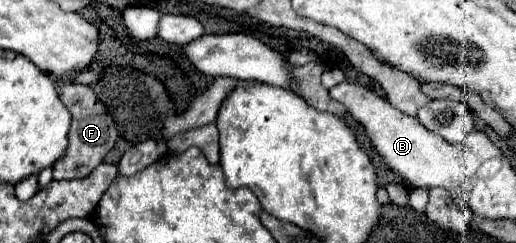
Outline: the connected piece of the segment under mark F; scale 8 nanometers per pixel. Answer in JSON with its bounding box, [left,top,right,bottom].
[53,84,119,180]

